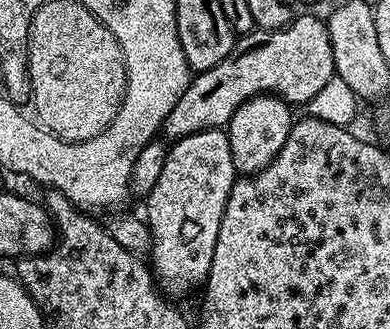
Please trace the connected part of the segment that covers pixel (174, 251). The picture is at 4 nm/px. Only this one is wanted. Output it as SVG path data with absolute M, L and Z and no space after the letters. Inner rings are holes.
M206 129L192 136L184 136L171 144L166 165L154 189L146 196L148 216L146 222L152 234L150 270L165 296L184 295L208 278L210 261L214 257L214 245L218 241L218 229L222 225L222 213L230 197L230 189L238 176L234 169L234 157L230 157L230 141L227 130Z

